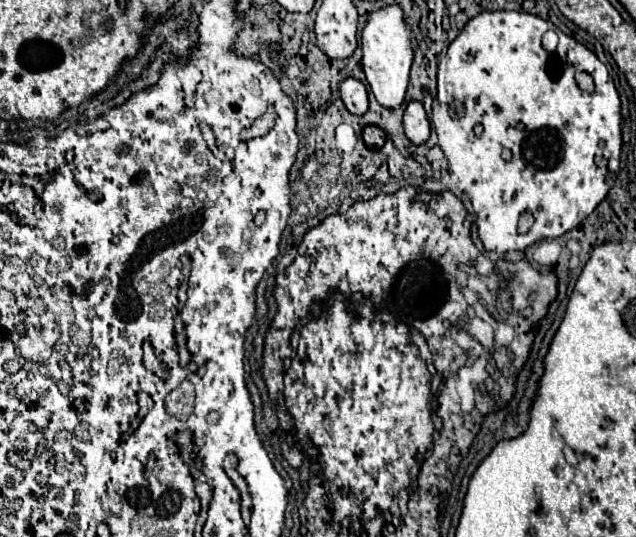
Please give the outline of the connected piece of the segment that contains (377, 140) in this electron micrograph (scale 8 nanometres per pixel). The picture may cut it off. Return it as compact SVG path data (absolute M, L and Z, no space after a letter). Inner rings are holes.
M367 125L365 131L363 131L363 141L365 141L367 147L379 149L379 147L383 147L383 143L385 143L385 131L379 129L377 125Z

